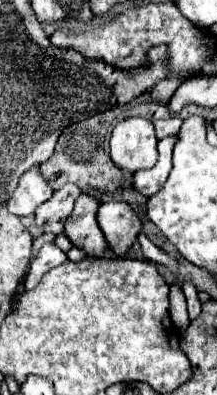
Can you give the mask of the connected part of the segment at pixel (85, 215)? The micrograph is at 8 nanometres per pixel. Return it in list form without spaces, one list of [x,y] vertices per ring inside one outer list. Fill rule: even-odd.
[[[80,193],[74,205],[74,211],[64,225],[66,227],[64,233],[72,241],[72,245],[86,251],[90,257],[100,257],[108,247],[104,233],[96,221],[98,205],[100,201],[96,197]]]

